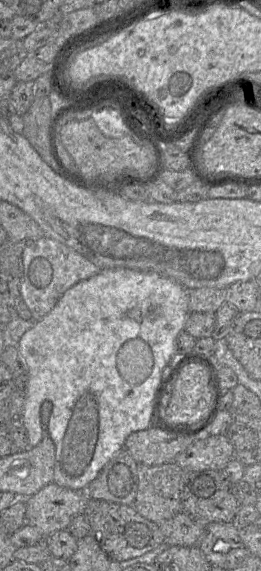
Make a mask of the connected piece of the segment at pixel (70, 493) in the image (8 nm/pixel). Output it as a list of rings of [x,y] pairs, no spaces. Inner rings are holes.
[[[51,482],[24,499],[26,523],[38,528],[44,537],[58,530],[68,530],[73,517],[84,513],[89,498],[86,491],[73,490]]]

